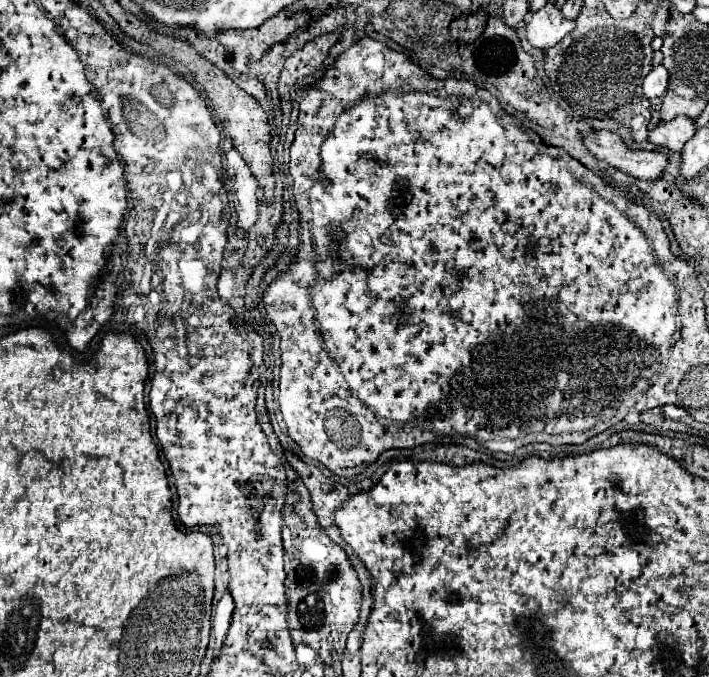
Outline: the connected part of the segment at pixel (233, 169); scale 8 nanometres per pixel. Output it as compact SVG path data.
M228 147L224 151L226 155L226 181L230 187L230 193L236 199L236 211L238 211L238 225L242 231L248 231L260 213L258 205L258 183L248 167L248 163L240 157L240 153L234 147Z

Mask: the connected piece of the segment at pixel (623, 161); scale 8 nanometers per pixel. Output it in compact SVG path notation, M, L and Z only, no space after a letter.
M592 131L584 137L586 147L616 169L630 173L638 179L660 179L668 167L668 155L662 151L634 149L624 143L624 139L612 131Z

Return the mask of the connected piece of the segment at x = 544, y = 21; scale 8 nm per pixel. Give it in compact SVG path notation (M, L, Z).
M548 3L526 21L526 37L532 47L546 51L560 43L574 27L576 21L566 19L558 7Z

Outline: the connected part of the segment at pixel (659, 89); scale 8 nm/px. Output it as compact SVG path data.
M664 65L654 67L646 75L642 87L644 87L644 95L648 99L654 99L654 97L660 97L662 93L666 93L666 89L668 89L668 71L666 71L666 67Z

